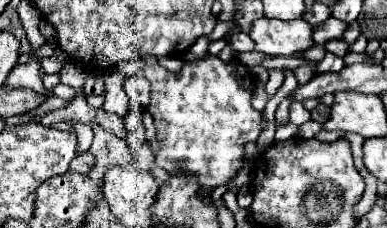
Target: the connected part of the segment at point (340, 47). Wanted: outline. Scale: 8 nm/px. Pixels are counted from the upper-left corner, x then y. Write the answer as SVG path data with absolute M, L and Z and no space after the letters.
M327 40L325 42L325 52L331 52L331 54L343 58L349 52L349 44L345 40Z

